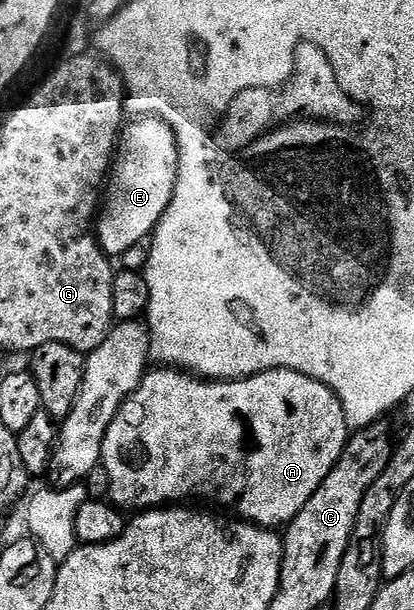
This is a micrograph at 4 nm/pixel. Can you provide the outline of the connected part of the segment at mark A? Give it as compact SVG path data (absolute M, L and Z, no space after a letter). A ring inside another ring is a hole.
M167 365L159 369L161 371L152 369L145 374L136 392L120 406L114 421L110 421L110 429L106 429L106 437L100 454L106 476L106 491L107 494L112 494L109 495L111 502L121 509L139 513L151 511L153 507L180 505L188 501L188 498L209 499L212 503L221 503L222 506L237 511L240 514L237 516L241 520L254 523L257 527L280 529L291 523L294 517L298 517L302 505L306 505L306 501L310 501L310 497L318 493L322 481L326 481L330 469L334 469L334 465L342 457L344 447L348 444L350 428L338 397L329 387L322 385L322 381L314 381L297 371L288 371L283 367L251 375L249 379L201 381L183 369L173 369Z

